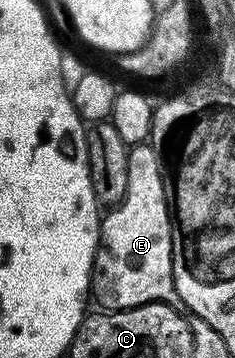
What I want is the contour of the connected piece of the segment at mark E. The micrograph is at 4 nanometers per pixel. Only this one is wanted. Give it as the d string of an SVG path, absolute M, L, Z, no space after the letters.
M150 145L128 150L128 188L122 200L102 216L99 247L91 266L90 294L108 311L124 311L146 303L179 303L173 281L171 217L159 154Z

